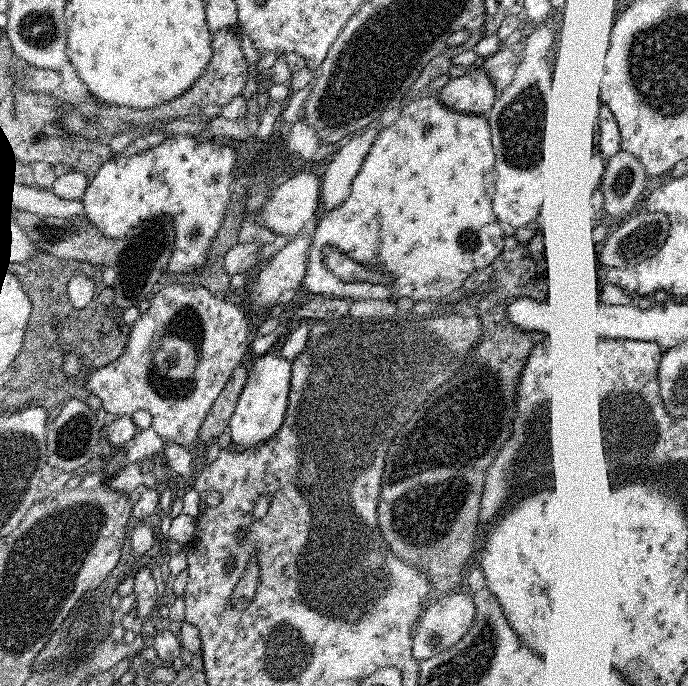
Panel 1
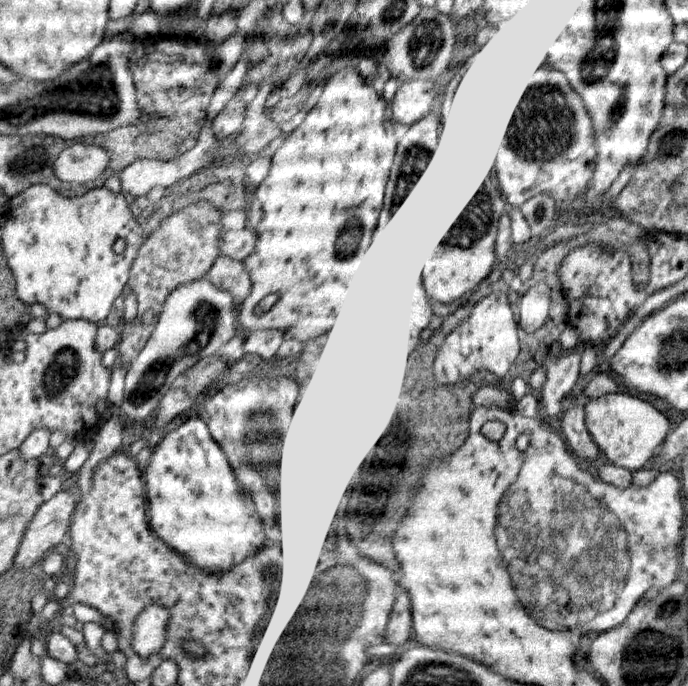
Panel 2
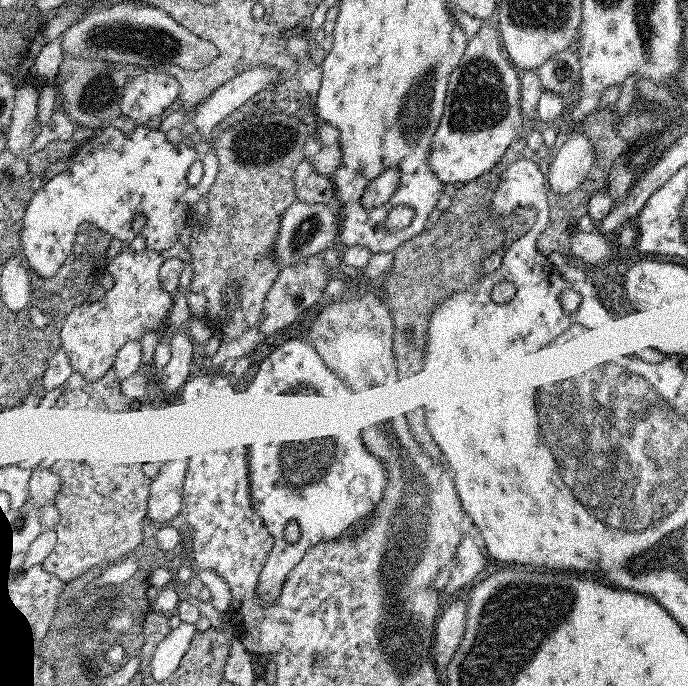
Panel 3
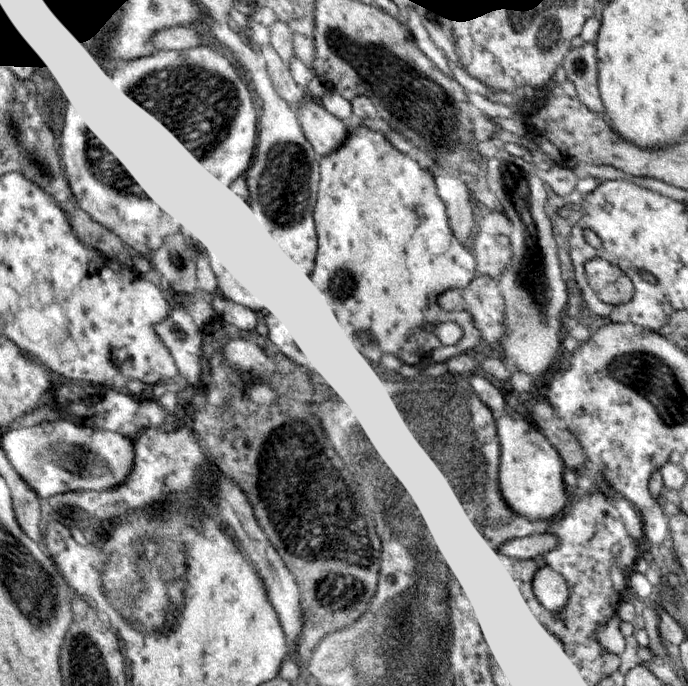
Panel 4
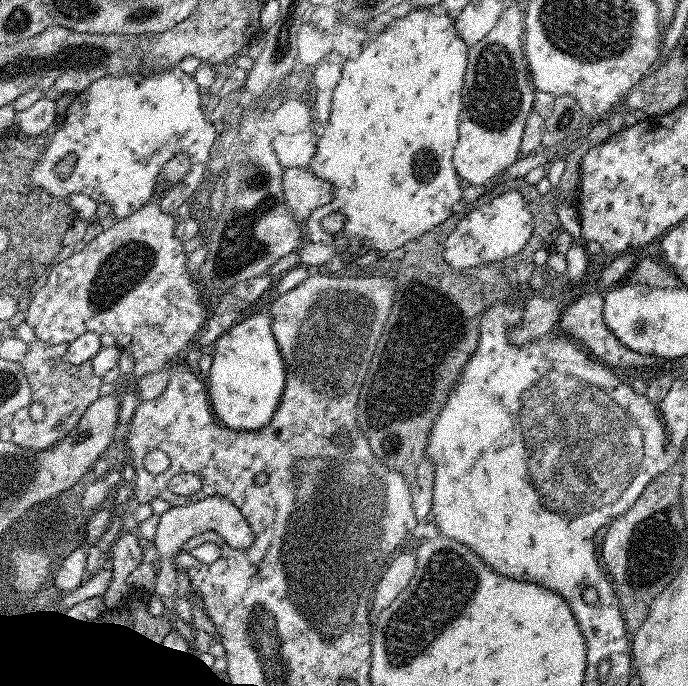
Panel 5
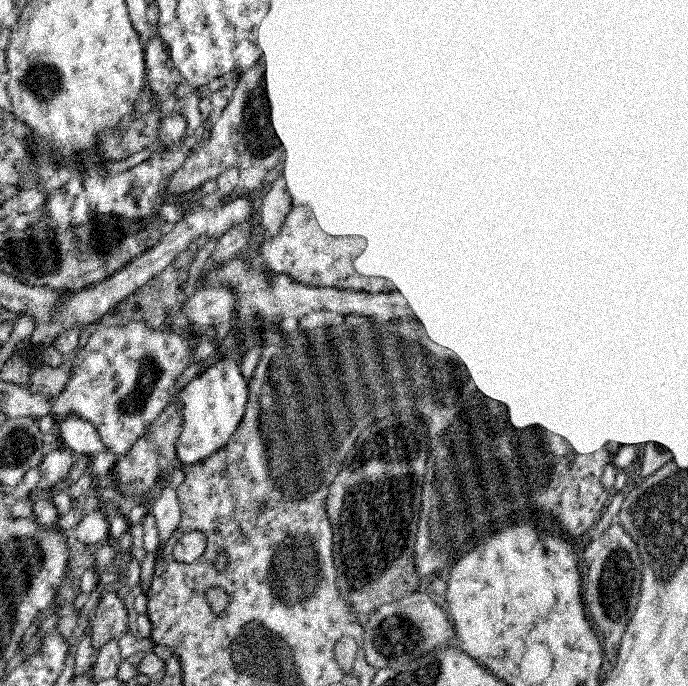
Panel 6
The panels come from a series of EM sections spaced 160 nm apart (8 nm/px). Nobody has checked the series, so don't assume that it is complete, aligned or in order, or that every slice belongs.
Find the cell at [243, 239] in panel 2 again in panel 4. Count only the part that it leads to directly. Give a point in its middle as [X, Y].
[493, 254]

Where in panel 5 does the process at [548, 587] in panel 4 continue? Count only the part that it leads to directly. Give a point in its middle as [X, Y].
[178, 523]

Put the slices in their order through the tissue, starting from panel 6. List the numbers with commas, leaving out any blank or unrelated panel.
6, 1, 4, 5, 2, 3

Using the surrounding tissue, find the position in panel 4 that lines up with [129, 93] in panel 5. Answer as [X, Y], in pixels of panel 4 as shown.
[650, 207]

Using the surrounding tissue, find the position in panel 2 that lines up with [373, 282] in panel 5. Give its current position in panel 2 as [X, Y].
[292, 371]

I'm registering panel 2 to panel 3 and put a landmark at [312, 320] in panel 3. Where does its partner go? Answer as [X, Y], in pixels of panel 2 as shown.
[218, 402]

